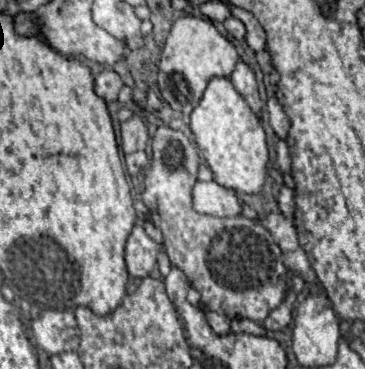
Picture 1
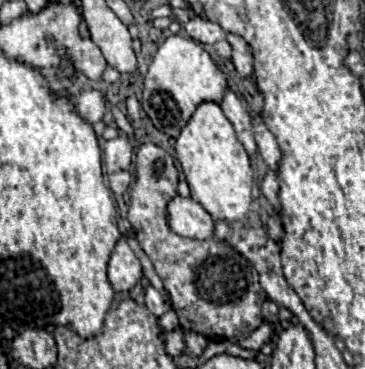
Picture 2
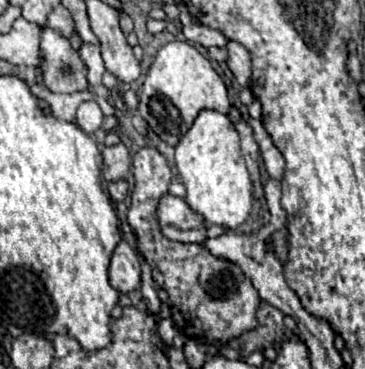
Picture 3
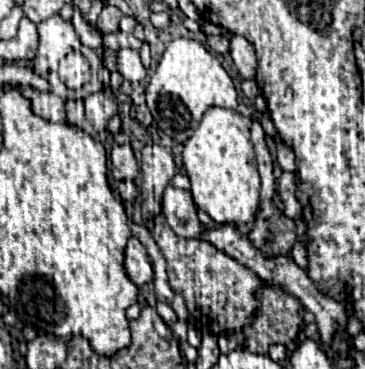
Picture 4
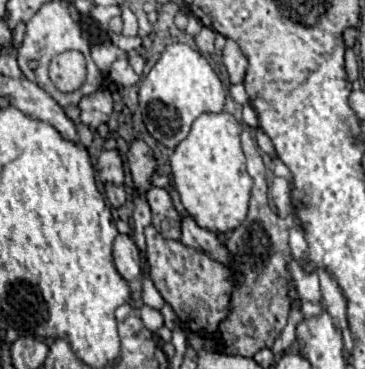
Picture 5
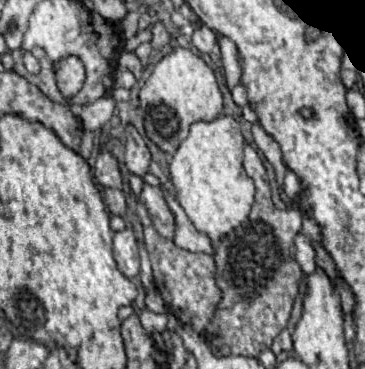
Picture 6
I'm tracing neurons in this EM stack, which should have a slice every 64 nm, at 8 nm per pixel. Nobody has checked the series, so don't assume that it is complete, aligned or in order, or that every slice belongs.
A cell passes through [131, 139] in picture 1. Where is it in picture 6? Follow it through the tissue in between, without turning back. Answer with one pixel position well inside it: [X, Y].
[108, 172]

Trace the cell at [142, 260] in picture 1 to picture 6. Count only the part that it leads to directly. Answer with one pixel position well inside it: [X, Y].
[125, 245]

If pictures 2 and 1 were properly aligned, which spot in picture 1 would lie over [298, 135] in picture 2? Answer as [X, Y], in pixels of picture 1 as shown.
[311, 112]

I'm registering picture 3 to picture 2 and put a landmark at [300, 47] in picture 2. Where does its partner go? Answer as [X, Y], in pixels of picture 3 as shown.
[301, 51]

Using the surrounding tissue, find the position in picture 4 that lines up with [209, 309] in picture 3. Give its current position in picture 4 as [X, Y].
[223, 302]

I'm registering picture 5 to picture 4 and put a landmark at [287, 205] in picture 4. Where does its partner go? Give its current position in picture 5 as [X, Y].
[275, 209]

